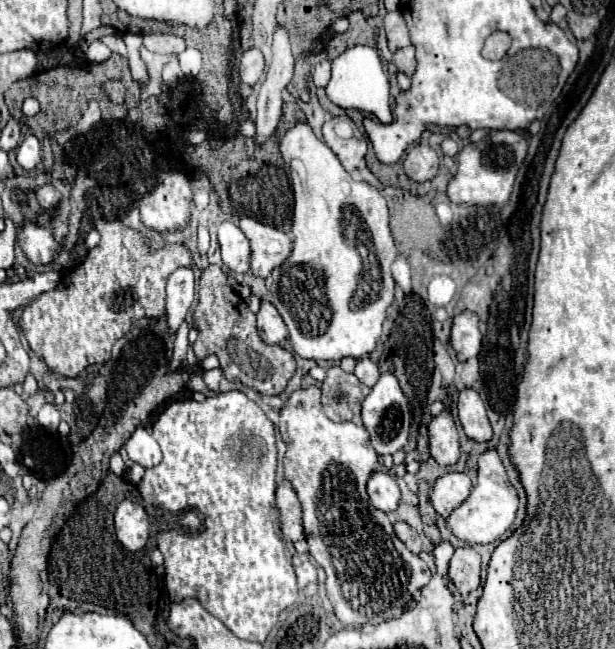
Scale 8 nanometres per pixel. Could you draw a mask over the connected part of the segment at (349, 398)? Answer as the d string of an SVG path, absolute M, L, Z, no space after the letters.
M330 366L322 382L322 410L334 422L352 420L368 392L370 388L354 374L344 372L340 366Z

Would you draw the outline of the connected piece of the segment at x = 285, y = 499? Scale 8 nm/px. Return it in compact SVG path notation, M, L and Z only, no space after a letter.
M284 480L276 490L276 508L280 512L280 528L286 542L298 542L304 538L302 530L302 508L292 490L292 486Z

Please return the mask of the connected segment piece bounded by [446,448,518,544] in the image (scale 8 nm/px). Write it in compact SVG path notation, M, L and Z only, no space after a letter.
M488 448L478 456L478 480L476 486L472 488L470 496L452 510L452 514L446 518L448 530L460 538L462 542L470 544L488 544L504 536L504 532L510 530L514 518L516 518L516 508L518 508L518 498L514 488L508 482L506 470L496 454L494 448Z

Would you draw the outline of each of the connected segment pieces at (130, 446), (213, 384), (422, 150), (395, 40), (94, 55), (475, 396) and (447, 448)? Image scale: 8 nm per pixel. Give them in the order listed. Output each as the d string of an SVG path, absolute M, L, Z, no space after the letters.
M138 426L132 432L132 436L128 438L128 442L124 446L126 446L126 452L128 452L130 460L134 460L136 464L140 464L144 468L156 466L162 460L162 452L160 452L158 442L142 426Z
M220 368L204 372L204 384L206 384L206 388L212 390L212 392L218 392L218 382L220 382L220 378L222 378L222 370L220 370Z
M426 142L414 144L404 158L404 172L408 178L416 182L432 180L438 172L438 166L440 166L440 158Z
M388 12L384 18L384 30L388 36L388 48L396 52L398 48L410 44L410 36L406 30L406 22L400 12Z
M98 40L98 42L92 42L90 46L88 46L88 50L86 50L86 58L90 60L90 62L104 62L104 60L108 60L110 58L110 50Z
M462 388L458 394L458 418L462 422L462 428L468 438L476 442L490 442L492 440L492 428L486 416L484 402L480 394L474 388Z
M444 410L440 416L432 418L428 424L428 434L432 458L438 464L456 464L460 456L460 442L450 410Z

